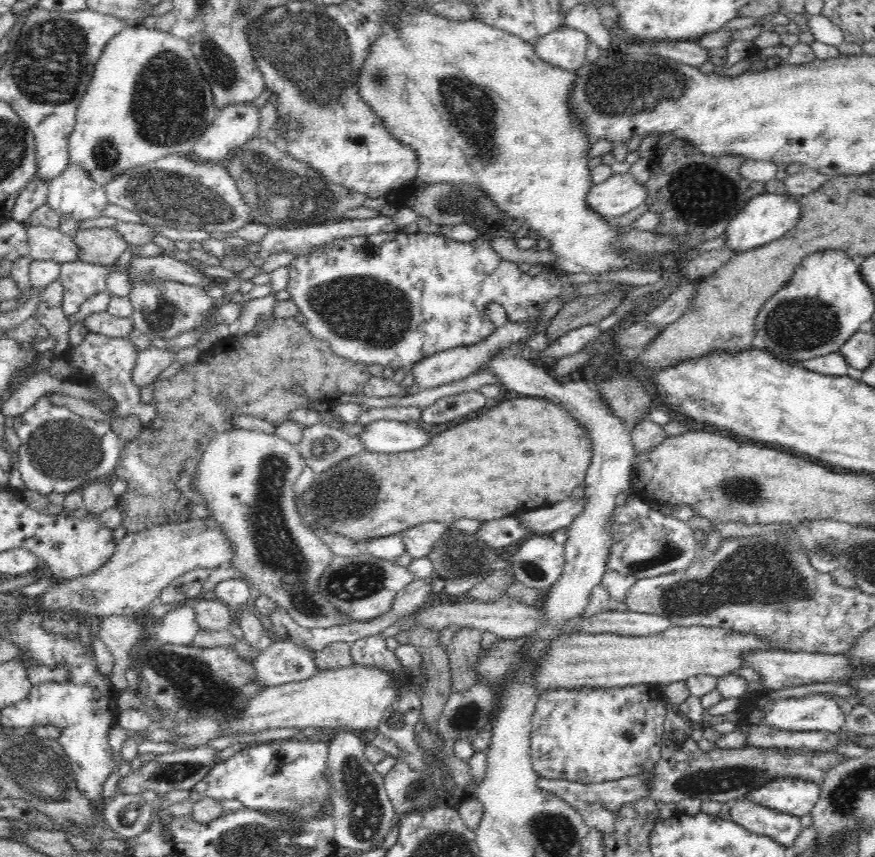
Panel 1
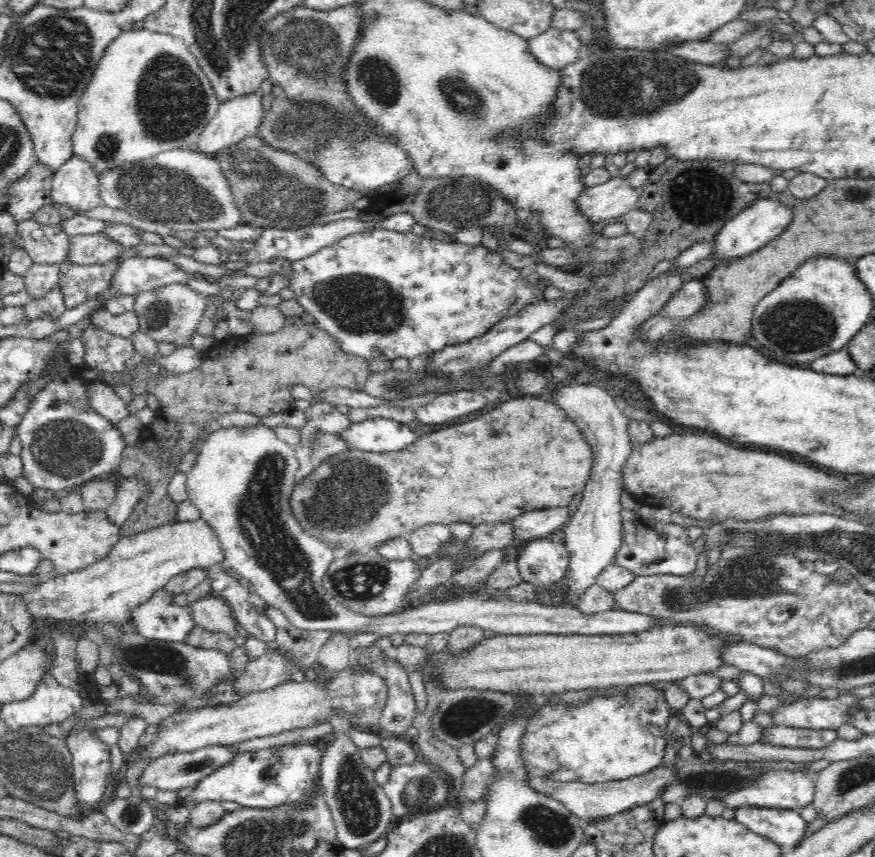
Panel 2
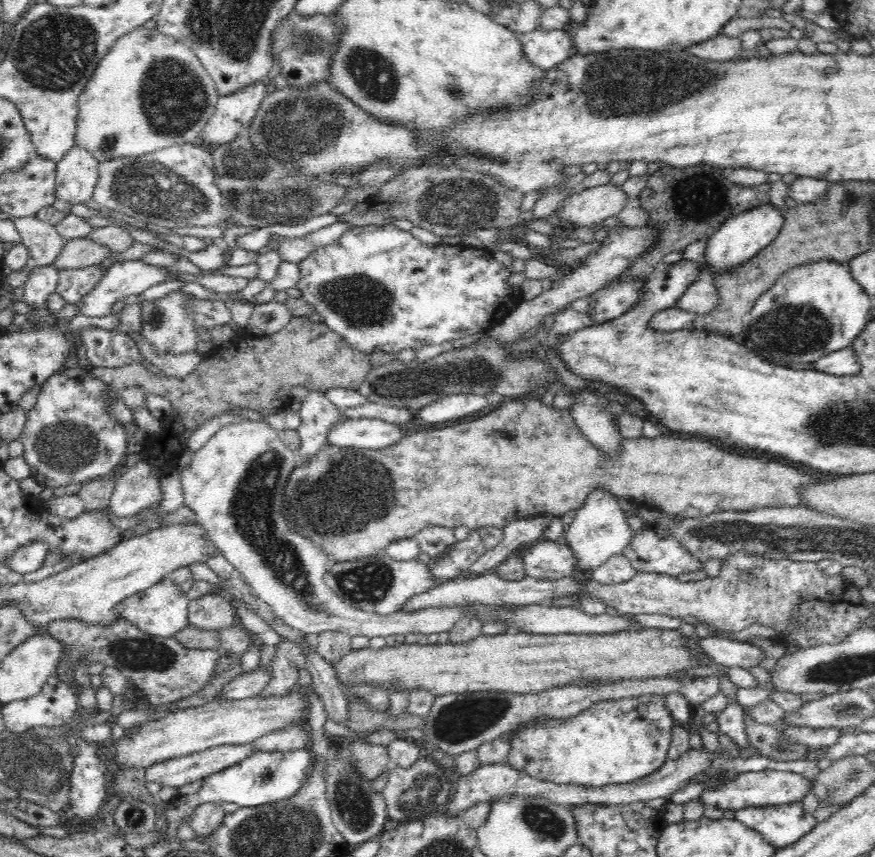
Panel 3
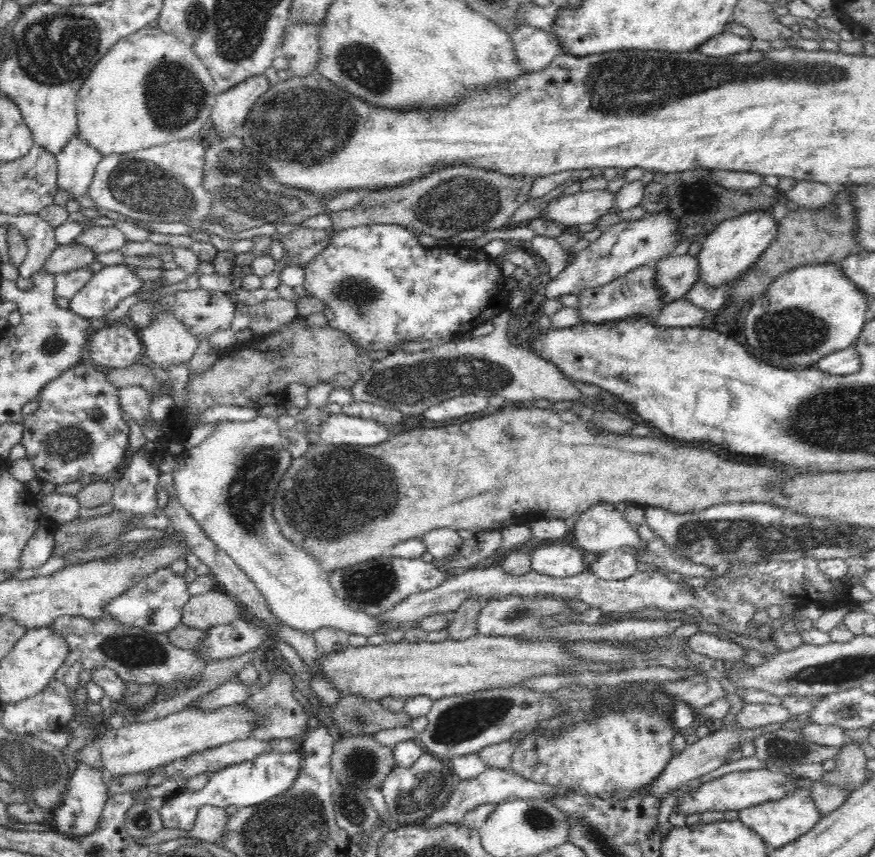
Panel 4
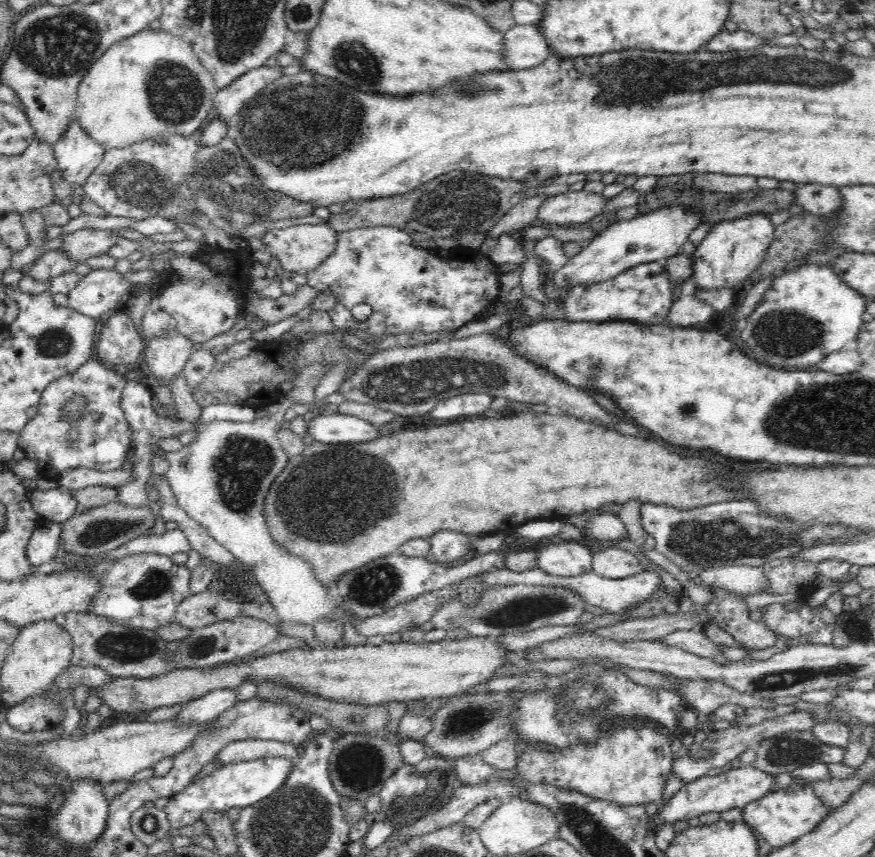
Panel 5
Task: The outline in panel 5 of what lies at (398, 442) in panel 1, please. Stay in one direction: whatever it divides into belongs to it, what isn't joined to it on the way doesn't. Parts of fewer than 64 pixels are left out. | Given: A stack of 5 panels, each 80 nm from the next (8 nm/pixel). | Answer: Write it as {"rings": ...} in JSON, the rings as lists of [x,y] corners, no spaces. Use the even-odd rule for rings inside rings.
{"rings":[[[316,413],[310,421],[306,438],[311,442],[364,443],[377,440],[383,434],[370,422],[356,416]]]}

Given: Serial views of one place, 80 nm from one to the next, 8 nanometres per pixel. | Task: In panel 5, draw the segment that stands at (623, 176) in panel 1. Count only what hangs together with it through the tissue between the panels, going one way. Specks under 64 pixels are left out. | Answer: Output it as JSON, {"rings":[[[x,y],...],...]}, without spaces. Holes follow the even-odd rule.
{"rings":[[[566,191],[544,200],[539,208],[538,223],[541,225],[581,226],[601,214],[606,206],[602,193]]]}

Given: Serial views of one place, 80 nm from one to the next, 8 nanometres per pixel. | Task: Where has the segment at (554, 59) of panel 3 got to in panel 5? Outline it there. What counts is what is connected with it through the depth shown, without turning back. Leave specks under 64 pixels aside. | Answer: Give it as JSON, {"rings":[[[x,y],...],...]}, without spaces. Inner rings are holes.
{"rings":[[[514,24],[504,33],[502,55],[512,71],[538,67],[551,54],[538,25]]]}

